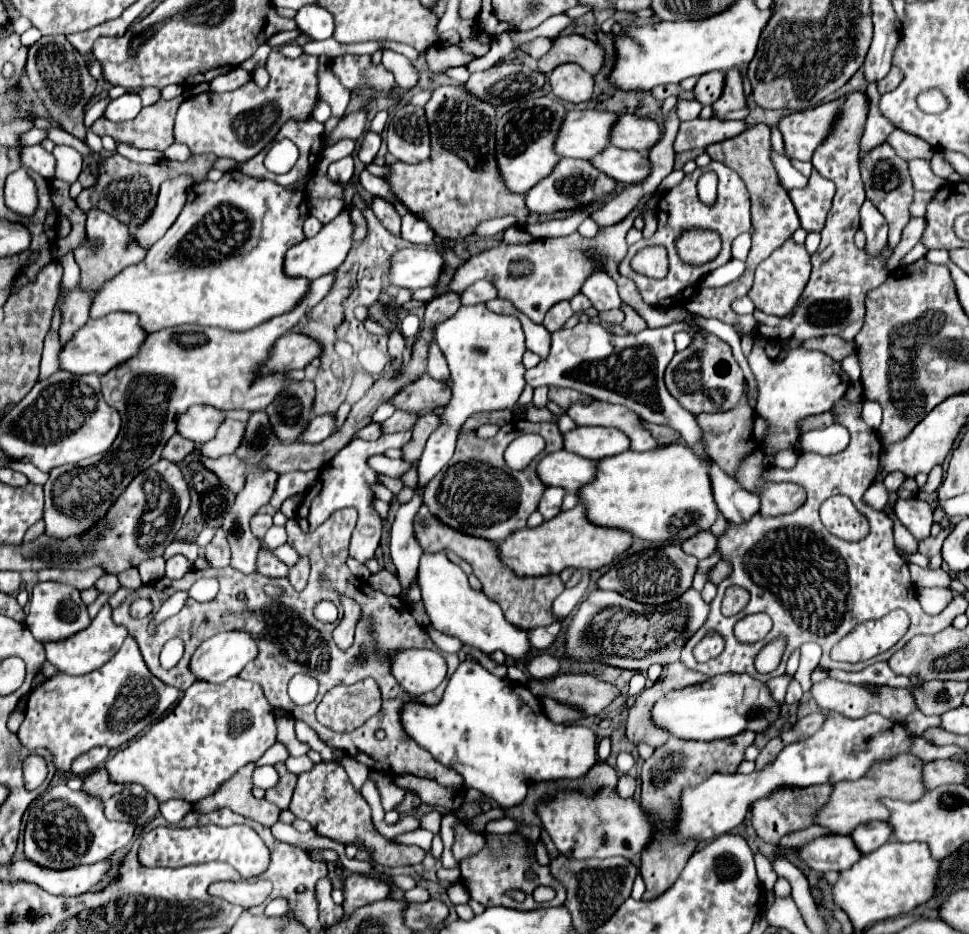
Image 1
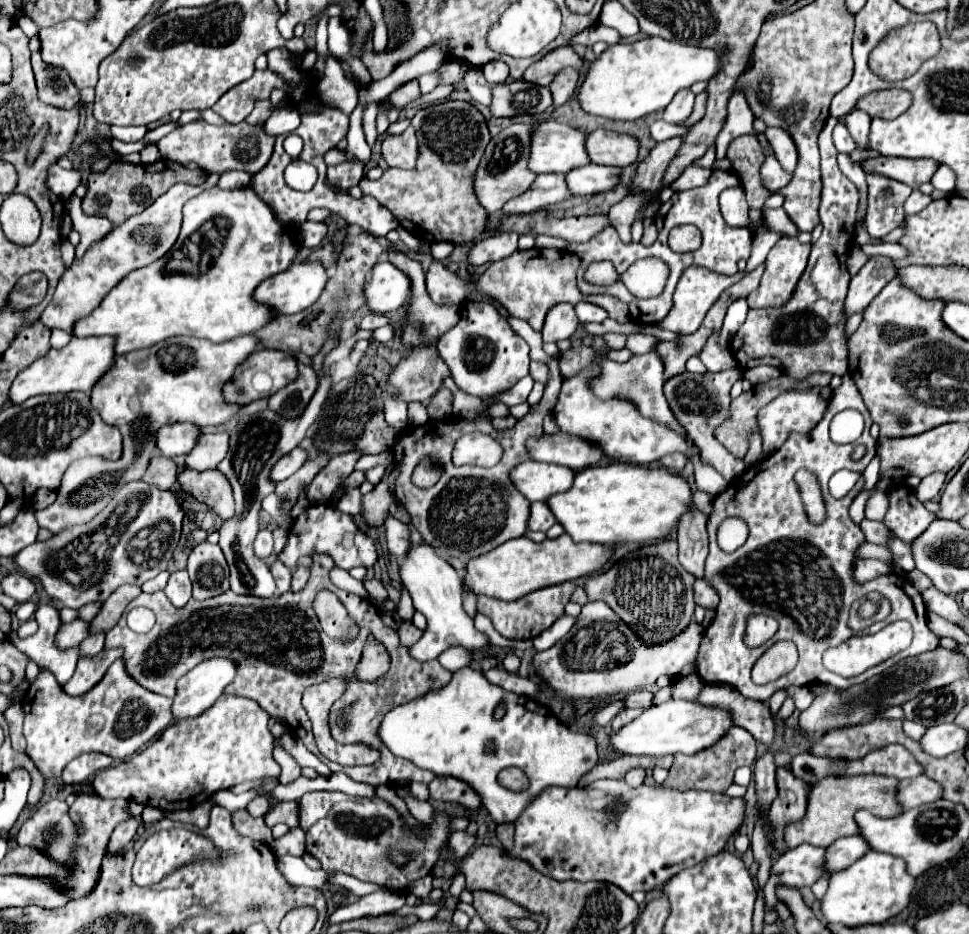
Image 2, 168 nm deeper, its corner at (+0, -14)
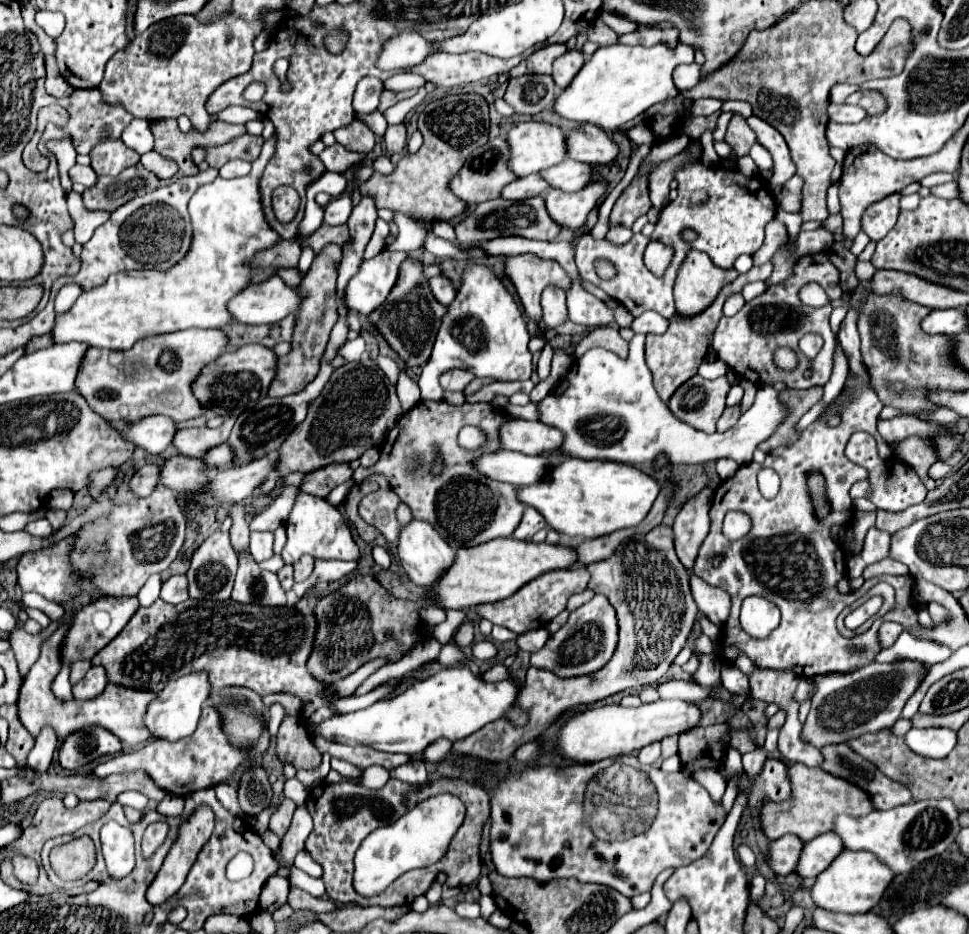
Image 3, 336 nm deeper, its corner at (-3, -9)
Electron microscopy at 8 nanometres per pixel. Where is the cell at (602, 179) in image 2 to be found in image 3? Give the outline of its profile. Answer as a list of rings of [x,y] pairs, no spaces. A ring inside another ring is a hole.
[[[565,159],[559,165],[553,165],[549,169],[541,171],[541,177],[549,183],[553,189],[561,191],[577,191],[579,187],[587,185],[587,179],[591,179],[591,167],[583,165],[579,161]]]

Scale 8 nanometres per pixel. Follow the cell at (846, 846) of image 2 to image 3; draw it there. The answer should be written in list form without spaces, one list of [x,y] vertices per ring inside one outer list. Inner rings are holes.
[[[821,833],[803,845],[795,873],[803,879],[817,877],[841,851],[843,845],[839,845],[839,837],[835,837],[833,833]]]

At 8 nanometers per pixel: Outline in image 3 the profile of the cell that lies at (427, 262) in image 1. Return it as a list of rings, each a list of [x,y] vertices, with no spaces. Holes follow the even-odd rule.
[[[381,251],[377,257],[363,261],[343,293],[343,303],[347,309],[361,315],[369,315],[373,309],[377,309],[391,293],[399,275],[399,265],[407,257],[407,253]]]

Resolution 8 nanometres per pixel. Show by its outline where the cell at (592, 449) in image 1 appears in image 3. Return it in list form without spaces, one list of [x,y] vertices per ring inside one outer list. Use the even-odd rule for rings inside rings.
[[[511,419],[499,427],[499,441],[501,449],[519,451],[525,455],[543,455],[547,451],[553,453],[561,445],[563,435],[541,421]]]

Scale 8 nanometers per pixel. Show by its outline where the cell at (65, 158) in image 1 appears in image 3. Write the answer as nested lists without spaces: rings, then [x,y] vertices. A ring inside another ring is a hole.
[[[69,137],[62,140],[51,140],[46,144],[47,148],[55,155],[58,161],[58,170],[61,185],[65,193],[72,191],[72,182],[68,172],[76,164],[77,152]]]

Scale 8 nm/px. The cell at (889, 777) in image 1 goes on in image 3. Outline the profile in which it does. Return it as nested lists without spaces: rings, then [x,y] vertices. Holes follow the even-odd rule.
[[[791,765],[787,777],[791,783],[791,797],[779,803],[767,801],[761,809],[761,829],[769,841],[793,833],[807,843],[819,833],[827,833],[833,817],[839,813],[859,817],[873,811],[871,801],[867,801],[867,793],[855,789],[855,785],[847,785],[847,781],[839,781],[829,773],[823,773],[819,767],[811,769],[807,765]]]

